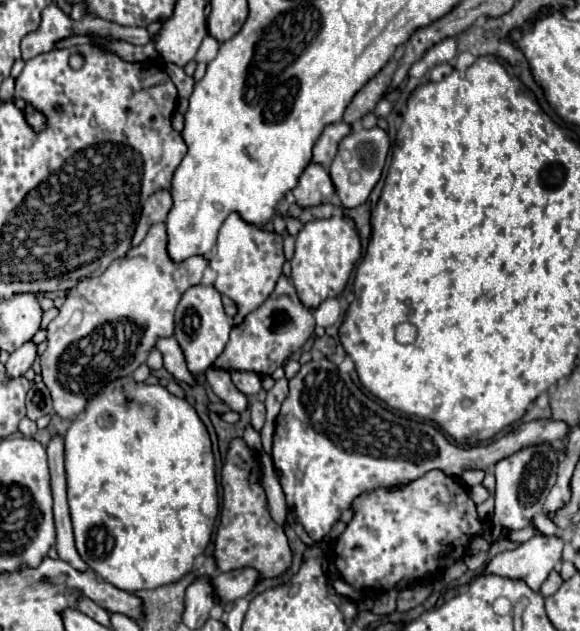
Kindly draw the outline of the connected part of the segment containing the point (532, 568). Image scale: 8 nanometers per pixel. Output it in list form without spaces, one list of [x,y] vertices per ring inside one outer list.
[[[534,535],[516,549],[492,557],[486,565],[486,573],[522,579],[532,591],[540,591],[540,585],[546,581],[548,573],[560,561],[562,547],[564,539],[558,535]]]

